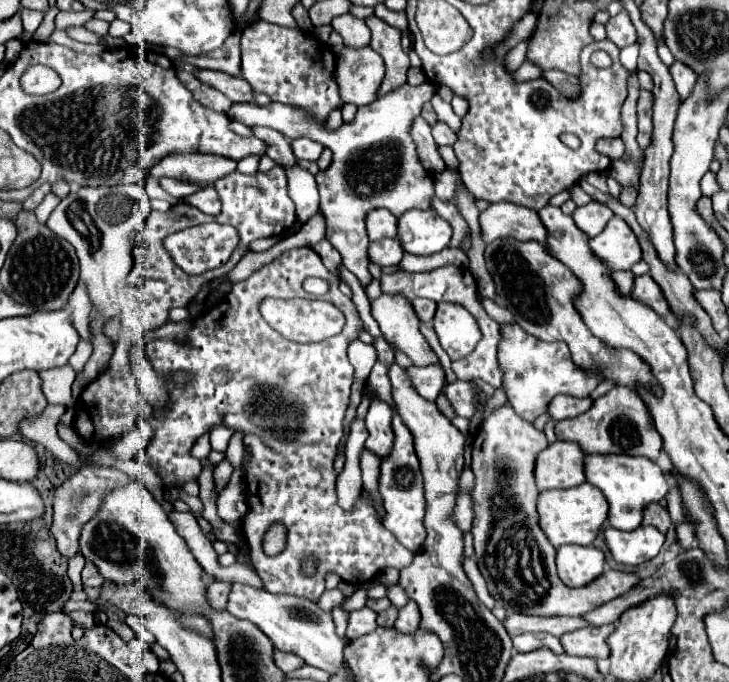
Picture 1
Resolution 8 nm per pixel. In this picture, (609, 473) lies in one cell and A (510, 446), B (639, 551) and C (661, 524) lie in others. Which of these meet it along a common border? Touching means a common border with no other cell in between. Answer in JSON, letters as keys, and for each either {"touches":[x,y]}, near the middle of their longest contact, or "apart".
{"A":"apart","B":{"touches":[621,529]},"C":{"touches":[644,508]}}

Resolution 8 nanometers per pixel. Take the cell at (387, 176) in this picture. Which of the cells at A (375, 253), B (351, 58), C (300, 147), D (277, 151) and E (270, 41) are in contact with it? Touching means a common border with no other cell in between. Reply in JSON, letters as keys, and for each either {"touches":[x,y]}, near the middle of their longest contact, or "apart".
{"A":{"touches":[367,253]},"B":{"touches":[369,103]},"C":{"touches":[310,139]},"D":{"touches":[274,129]},"E":{"touches":[300,109]}}

